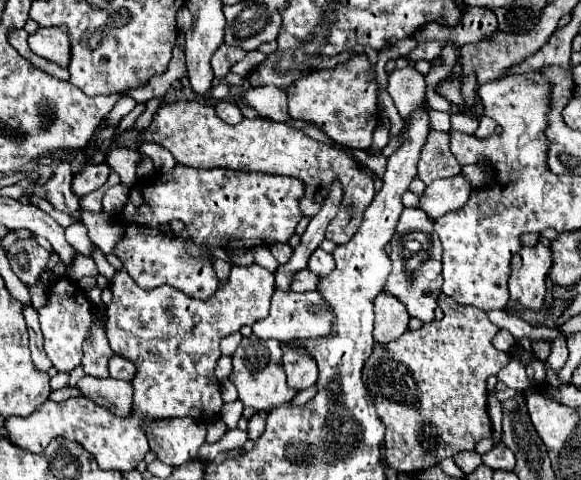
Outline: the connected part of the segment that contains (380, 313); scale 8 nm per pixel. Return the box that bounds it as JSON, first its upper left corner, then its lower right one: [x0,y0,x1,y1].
[373,292,409,344]

